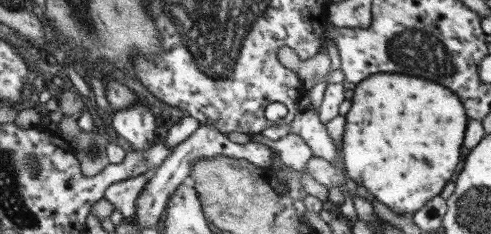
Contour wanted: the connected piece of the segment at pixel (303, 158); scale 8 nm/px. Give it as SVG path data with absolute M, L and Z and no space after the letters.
M255 133L253 137L258 144L275 150L281 163L291 167L293 171L303 171L308 159L312 156L308 145L294 133L288 133L275 141L266 138L261 133Z

